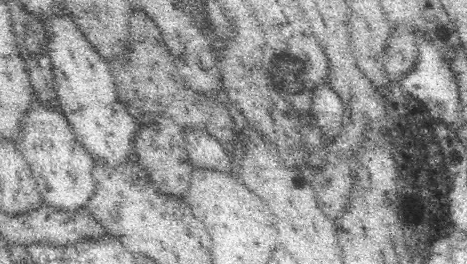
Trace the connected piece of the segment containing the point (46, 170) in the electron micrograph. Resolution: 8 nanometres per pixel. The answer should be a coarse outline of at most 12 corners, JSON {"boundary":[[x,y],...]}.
{"boundary":[[33,100],[17,140],[45,204],[95,193],[94,160],[63,112]]}

